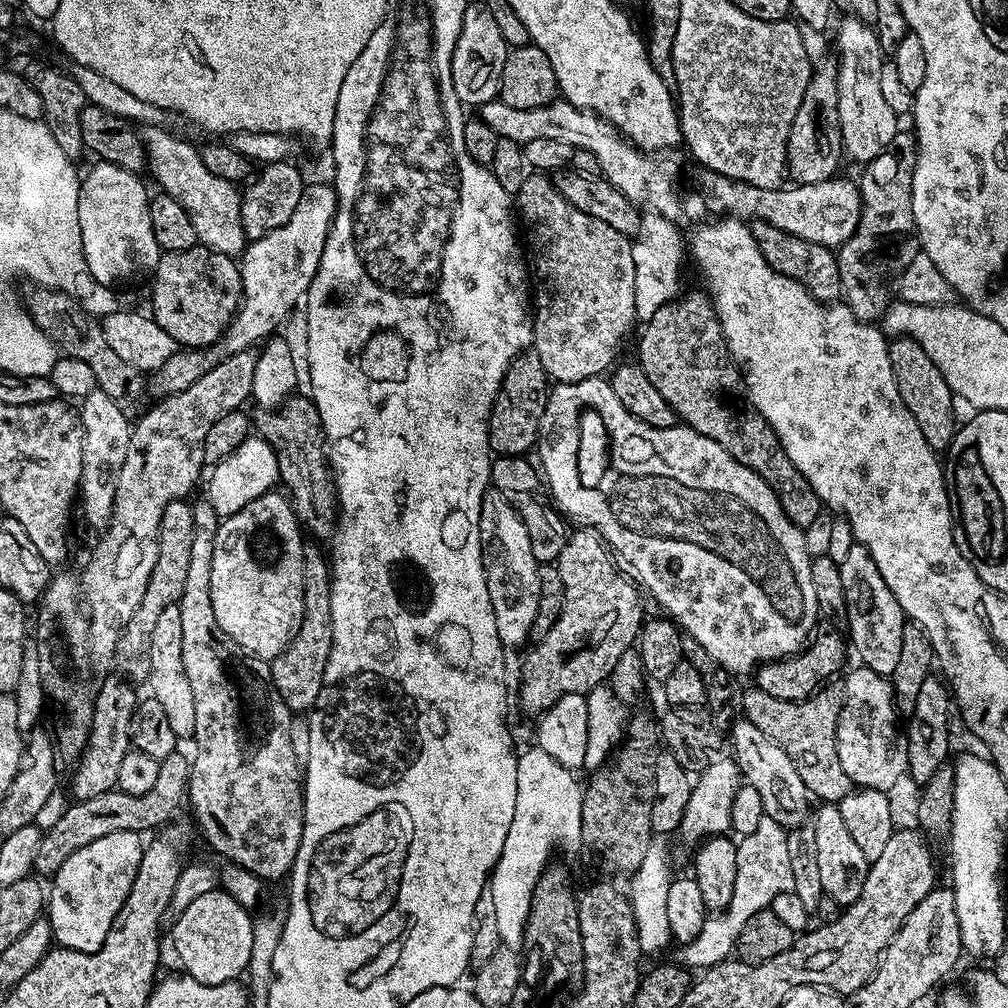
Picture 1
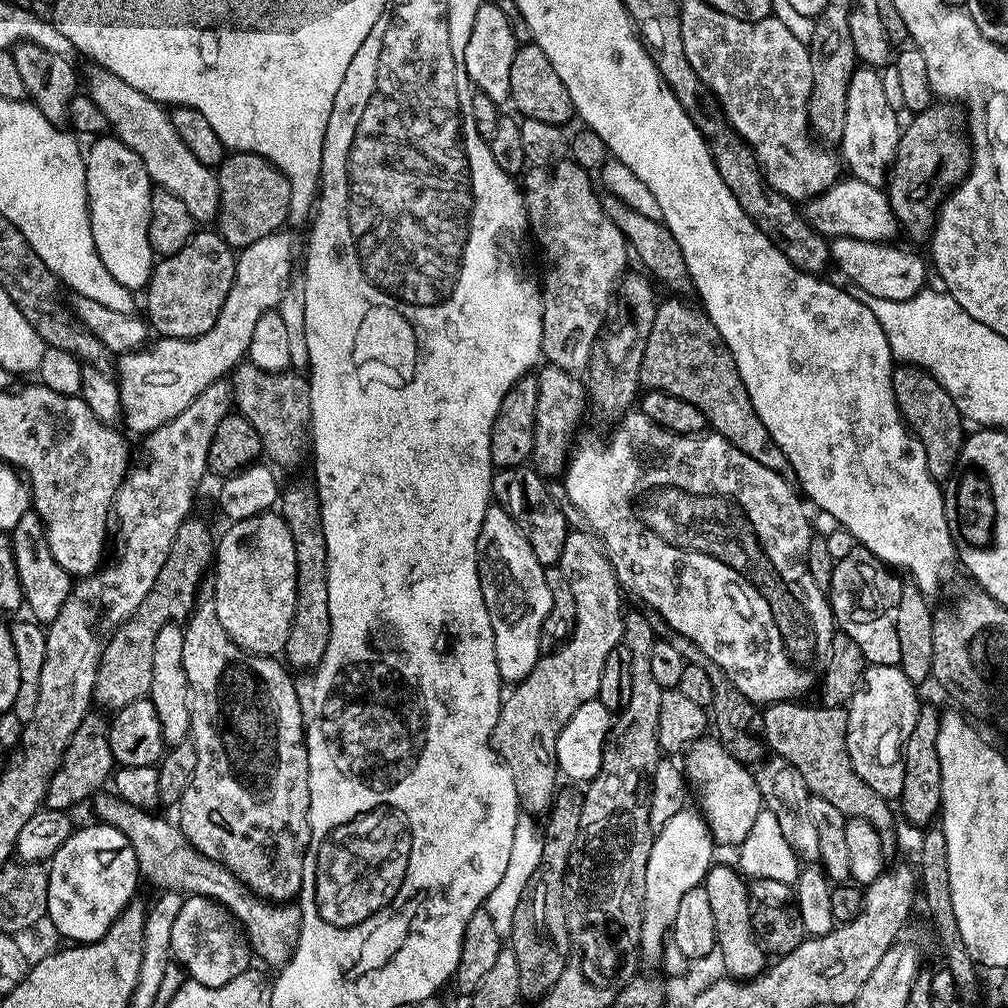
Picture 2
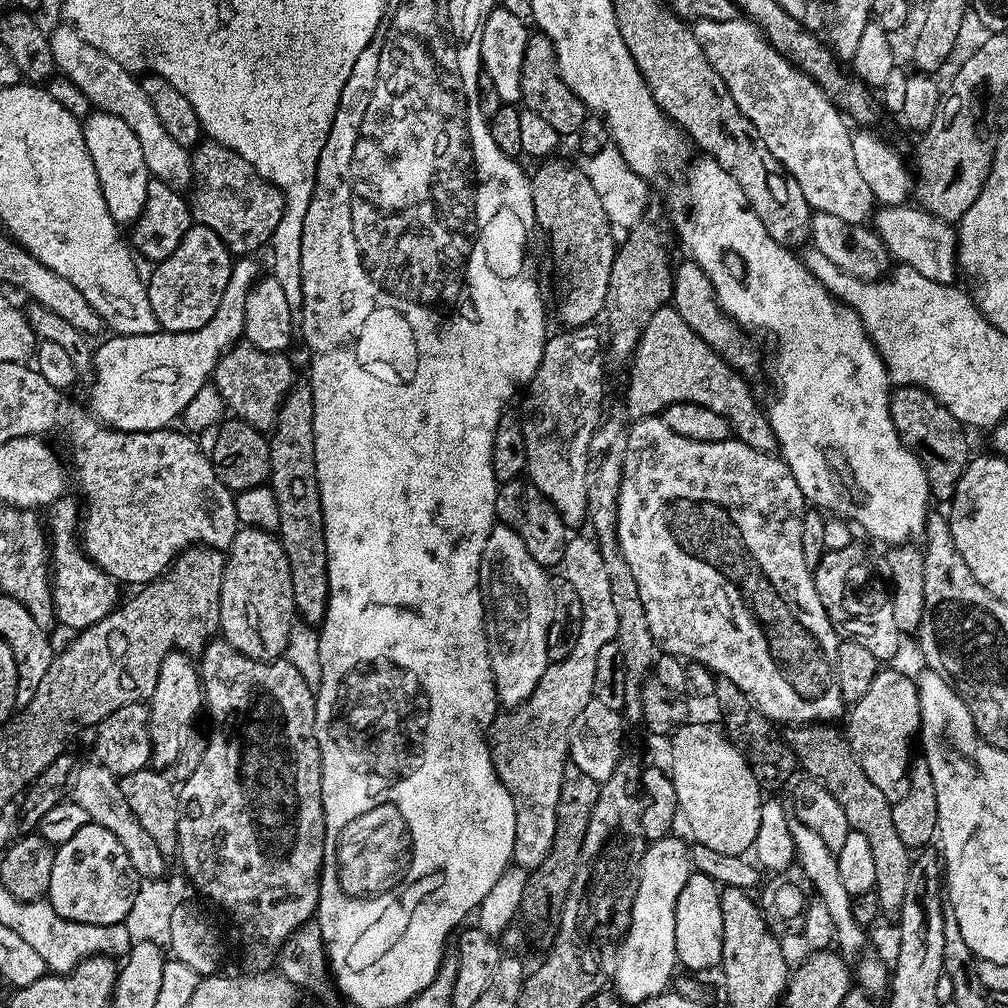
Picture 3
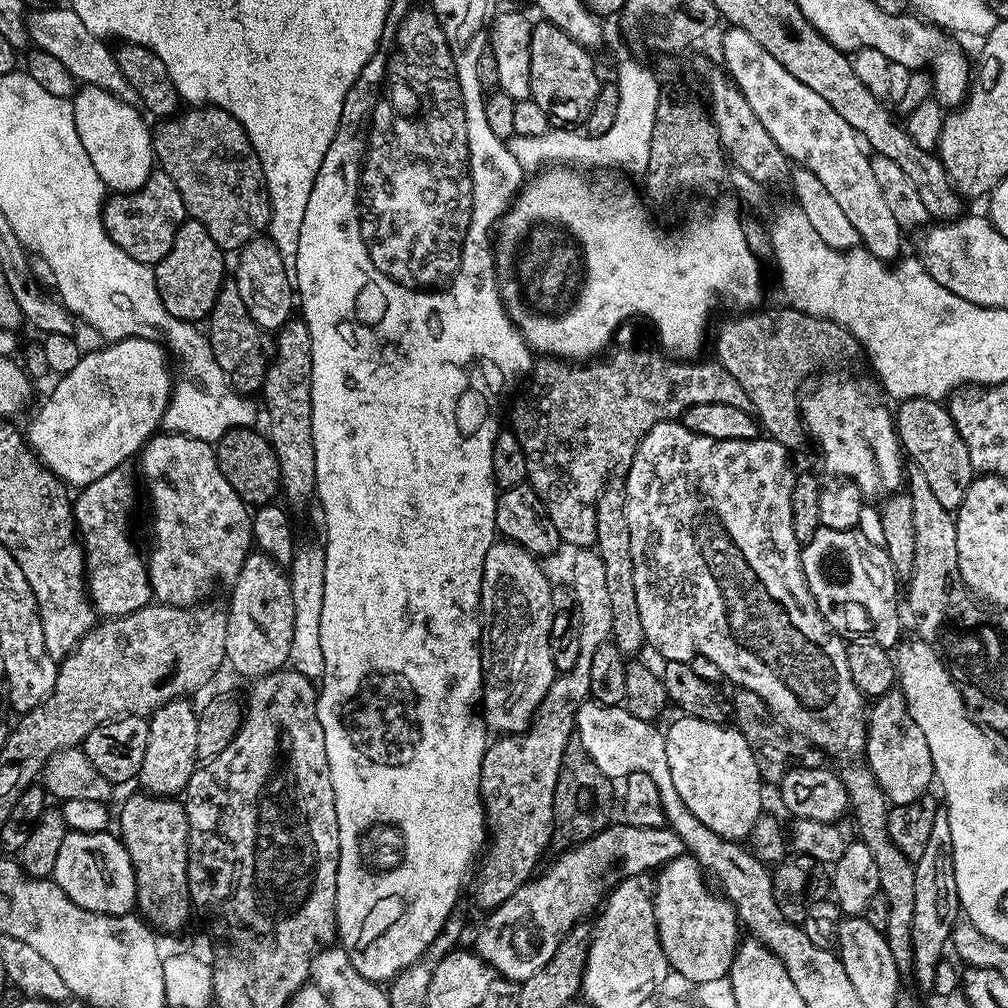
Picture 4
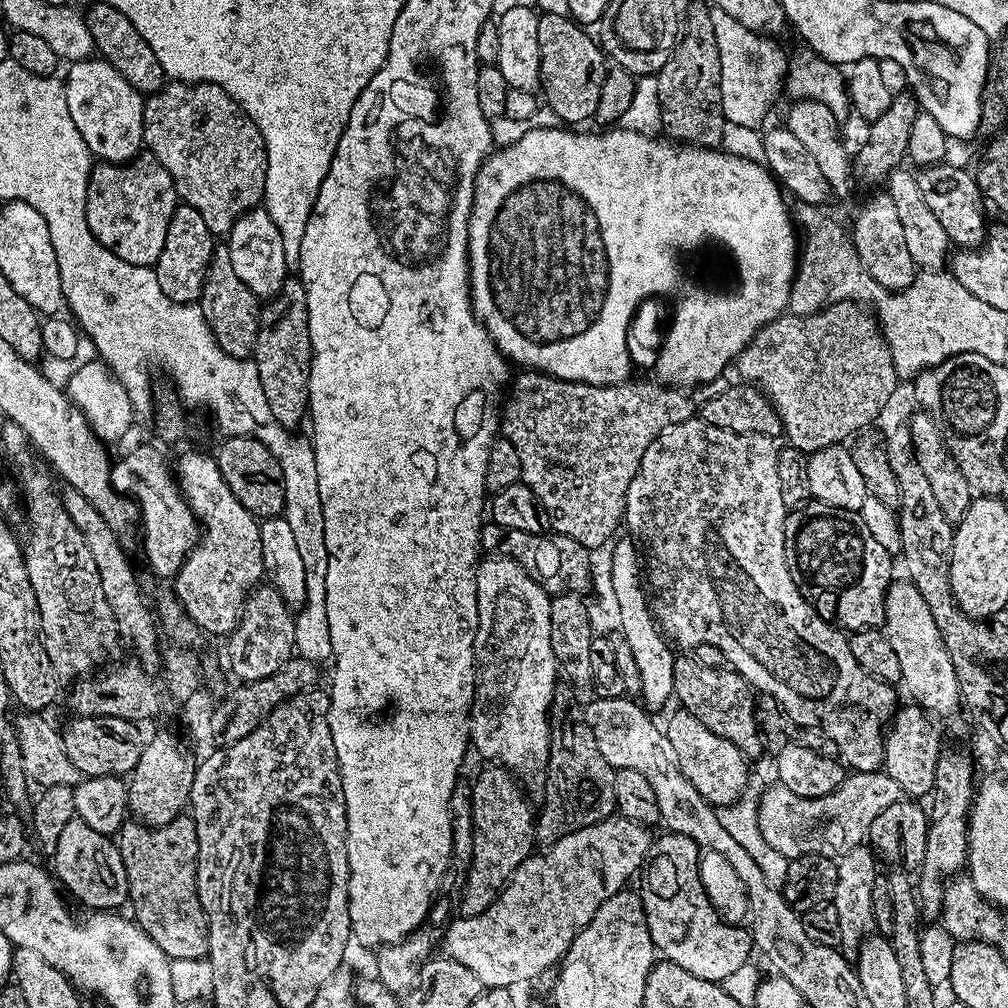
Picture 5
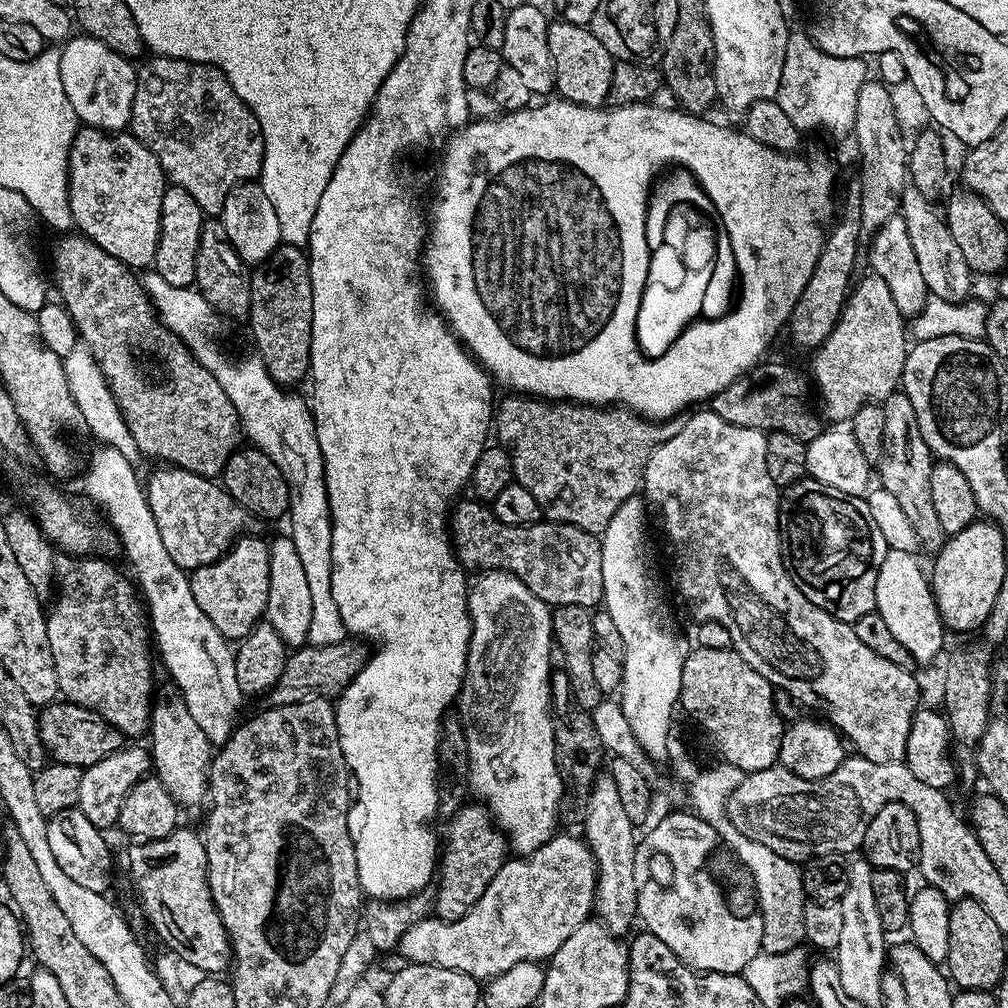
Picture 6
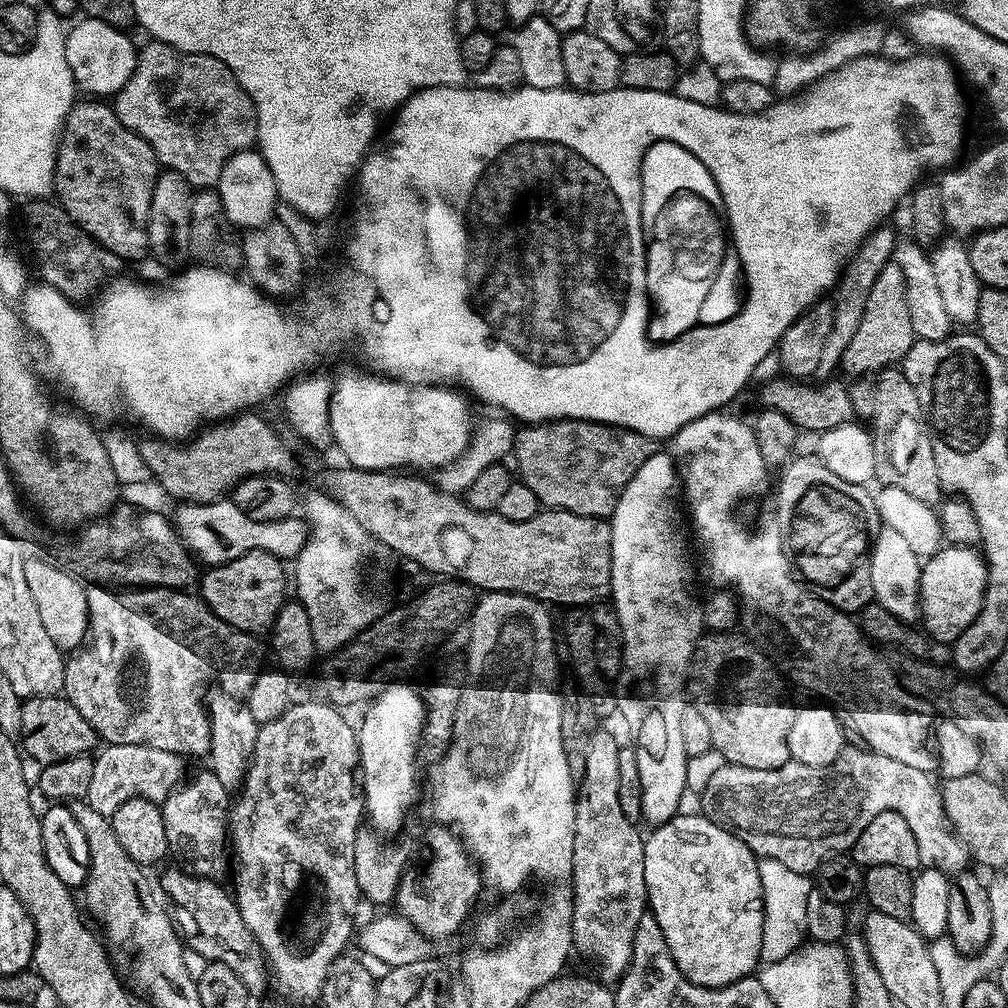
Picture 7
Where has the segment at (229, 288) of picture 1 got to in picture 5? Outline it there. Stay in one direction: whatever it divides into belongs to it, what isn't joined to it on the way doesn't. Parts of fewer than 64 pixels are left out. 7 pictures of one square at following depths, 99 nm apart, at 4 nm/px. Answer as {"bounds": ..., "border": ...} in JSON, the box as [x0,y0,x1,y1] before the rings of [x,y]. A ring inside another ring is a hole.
{"bounds":[154,202,214,303],"border":[[[183,202],[177,203],[170,218],[170,227],[166,230],[166,243],[162,246],[162,254],[158,254],[154,265],[158,286],[162,286],[162,294],[166,294],[170,302],[197,303],[213,255],[214,237],[205,220],[198,215],[198,210],[194,210],[194,206]]]}

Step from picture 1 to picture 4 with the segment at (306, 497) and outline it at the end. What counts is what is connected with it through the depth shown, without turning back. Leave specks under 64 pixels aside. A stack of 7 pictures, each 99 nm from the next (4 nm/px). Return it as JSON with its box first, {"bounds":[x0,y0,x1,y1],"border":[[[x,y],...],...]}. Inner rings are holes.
{"bounds":[206,282,274,393],"border":[[[228,282],[221,287],[212,314],[206,321],[206,335],[218,366],[222,366],[237,393],[259,393],[264,386],[264,371],[272,361],[274,340],[250,318],[246,302],[242,302],[242,294],[238,294],[235,283]]]}

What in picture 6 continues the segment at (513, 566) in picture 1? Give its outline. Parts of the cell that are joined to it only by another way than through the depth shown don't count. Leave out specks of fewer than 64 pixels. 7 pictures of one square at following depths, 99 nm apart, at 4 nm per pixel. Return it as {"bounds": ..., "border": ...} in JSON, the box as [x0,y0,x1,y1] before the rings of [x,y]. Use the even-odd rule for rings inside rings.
{"bounds":[458,572,565,854],"border":[[[484,572],[480,581],[471,585],[468,593],[468,611],[472,614],[472,637],[468,647],[468,669],[464,675],[464,686],[458,697],[458,715],[464,721],[466,746],[468,747],[468,787],[477,801],[483,802],[492,814],[497,828],[504,833],[511,851],[527,854],[538,850],[552,839],[556,828],[556,815],[560,812],[560,799],[565,799],[564,783],[555,764],[553,713],[550,711],[549,672],[554,667],[554,641],[552,639],[552,614],[524,583],[510,572]]]}

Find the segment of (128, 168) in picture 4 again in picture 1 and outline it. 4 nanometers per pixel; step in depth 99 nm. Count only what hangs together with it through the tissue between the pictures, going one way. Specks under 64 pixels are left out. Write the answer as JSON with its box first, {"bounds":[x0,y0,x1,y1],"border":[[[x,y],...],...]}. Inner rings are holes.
{"bounds":[78,162,162,286],"border":[[[96,162],[96,165],[82,176],[78,198],[78,226],[82,230],[82,250],[90,274],[94,274],[98,282],[109,286],[128,284],[131,280],[147,281],[155,273],[162,255],[158,242],[154,238],[154,230],[150,226],[148,213],[150,192],[144,189],[140,179],[137,173],[126,170],[122,166],[103,162]]]}

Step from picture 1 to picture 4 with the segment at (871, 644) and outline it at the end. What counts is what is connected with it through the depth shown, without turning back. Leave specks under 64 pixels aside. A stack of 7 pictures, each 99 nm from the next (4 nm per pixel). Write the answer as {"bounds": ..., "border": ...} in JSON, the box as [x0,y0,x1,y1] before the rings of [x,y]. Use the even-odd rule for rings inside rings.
{"bounds":[800,526,901,650],"border":[[[821,526],[809,544],[800,549],[806,586],[826,622],[848,638],[878,642],[892,650],[901,643],[900,608],[896,605],[898,577],[886,550],[869,542],[858,530]]]}

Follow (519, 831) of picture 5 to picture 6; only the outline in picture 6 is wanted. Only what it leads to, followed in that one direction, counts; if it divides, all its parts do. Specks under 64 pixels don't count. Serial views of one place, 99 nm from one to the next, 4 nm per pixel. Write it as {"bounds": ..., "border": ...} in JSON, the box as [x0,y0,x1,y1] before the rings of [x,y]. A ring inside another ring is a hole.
{"bounds":[434,802,510,920],"border":[[[468,802],[454,813],[448,823],[448,841],[443,841],[438,864],[438,883],[435,885],[434,912],[441,920],[457,920],[467,914],[482,898],[494,874],[509,859],[510,845],[496,826],[491,812],[480,802]]]}

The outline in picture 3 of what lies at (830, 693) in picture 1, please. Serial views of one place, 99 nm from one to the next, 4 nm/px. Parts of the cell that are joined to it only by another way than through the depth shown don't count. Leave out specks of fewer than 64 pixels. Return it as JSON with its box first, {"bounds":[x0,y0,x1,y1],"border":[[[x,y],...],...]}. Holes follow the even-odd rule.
{"bounds":[786,722,914,917],"border":[[[825,722],[823,724],[802,724],[793,727],[789,732],[792,733],[787,733],[786,739],[788,745],[794,750],[797,765],[803,771],[805,768],[808,771],[805,773],[811,779],[826,786],[826,790],[830,790],[830,794],[834,794],[834,798],[838,798],[838,806],[842,806],[842,811],[846,813],[849,829],[863,834],[866,837],[866,842],[870,842],[870,854],[874,857],[874,878],[876,879],[874,891],[880,903],[881,913],[885,917],[899,917],[902,900],[906,898],[906,886],[910,886],[910,870],[914,863],[914,856],[906,846],[906,842],[902,842],[902,837],[898,835],[898,829],[894,827],[893,801],[886,794],[882,794],[882,790],[878,790],[878,786],[874,786],[874,782],[870,782],[870,778],[866,778],[866,770],[862,770],[854,750],[848,745],[847,735],[841,729],[839,732],[836,726]]]}

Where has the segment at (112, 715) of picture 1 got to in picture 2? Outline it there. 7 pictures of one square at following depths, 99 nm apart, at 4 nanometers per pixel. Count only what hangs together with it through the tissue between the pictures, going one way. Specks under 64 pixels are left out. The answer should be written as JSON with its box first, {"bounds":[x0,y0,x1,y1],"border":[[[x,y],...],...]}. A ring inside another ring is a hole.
{"bounds":[43,710,114,812],"border":[[[96,710],[89,711],[88,716],[82,718],[82,726],[74,730],[74,738],[70,738],[70,746],[66,746],[64,761],[58,766],[54,778],[50,778],[50,786],[46,790],[43,807],[68,812],[75,804],[80,804],[83,800],[91,801],[103,789],[100,787],[107,780],[109,783],[114,772],[114,761],[108,741],[108,726],[109,721],[103,720]]]}

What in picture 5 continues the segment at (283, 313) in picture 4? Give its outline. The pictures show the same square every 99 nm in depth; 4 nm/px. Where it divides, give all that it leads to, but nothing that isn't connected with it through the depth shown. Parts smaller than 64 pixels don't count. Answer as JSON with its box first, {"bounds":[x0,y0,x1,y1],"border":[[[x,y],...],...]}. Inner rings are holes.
{"bounds":[226,206,290,301],"border":[[[263,206],[251,208],[240,215],[238,222],[234,222],[232,229],[226,233],[226,247],[234,274],[238,274],[238,278],[242,278],[242,282],[246,282],[261,301],[271,300],[289,279],[290,269],[286,266],[286,250],[282,250],[282,234],[278,234],[278,226],[274,226]]]}

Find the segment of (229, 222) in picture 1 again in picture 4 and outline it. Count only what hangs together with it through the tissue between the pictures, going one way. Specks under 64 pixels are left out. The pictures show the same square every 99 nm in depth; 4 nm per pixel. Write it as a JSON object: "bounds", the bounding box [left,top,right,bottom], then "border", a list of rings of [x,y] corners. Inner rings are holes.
{"bounds":[26,6,136,100],"border":[[[70,6],[37,8],[27,13],[26,19],[29,41],[39,51],[54,54],[54,58],[58,58],[58,62],[62,62],[62,66],[66,66],[66,70],[70,70],[72,77],[81,85],[101,88],[120,100],[136,100],[136,91],[126,82],[126,78],[122,78],[122,70],[118,70],[113,49],[108,49],[101,37],[90,34],[82,18],[78,18],[78,14]]]}

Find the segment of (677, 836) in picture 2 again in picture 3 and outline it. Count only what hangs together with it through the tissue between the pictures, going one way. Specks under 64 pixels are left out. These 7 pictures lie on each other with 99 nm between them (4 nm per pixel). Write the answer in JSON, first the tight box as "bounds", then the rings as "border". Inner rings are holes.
{"bounds":[610,834,694,1006],"border":[[[669,834],[662,840],[653,840],[645,847],[644,857],[640,863],[640,875],[636,877],[636,893],[634,894],[634,902],[632,903],[632,917],[630,918],[630,926],[627,932],[624,933],[622,939],[619,941],[620,949],[616,952],[616,969],[613,970],[612,976],[610,972],[610,980],[614,985],[614,991],[621,1000],[624,1001],[625,1005],[628,1006],[639,1006],[642,1001],[650,998],[654,998],[656,995],[662,993],[669,987],[668,984],[672,980],[672,971],[678,968],[678,961],[676,959],[676,943],[674,942],[674,910],[676,909],[676,903],[678,902],[678,894],[682,892],[682,886],[686,884],[689,876],[692,875],[694,867],[692,865],[692,857],[690,855],[689,845],[684,845],[682,841],[675,840],[675,835]]]}

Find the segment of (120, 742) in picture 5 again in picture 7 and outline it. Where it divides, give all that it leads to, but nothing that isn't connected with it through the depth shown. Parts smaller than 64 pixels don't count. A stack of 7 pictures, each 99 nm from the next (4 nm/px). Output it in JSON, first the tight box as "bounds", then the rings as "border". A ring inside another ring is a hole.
{"bounds":[18,694,98,766],"border":[[[60,694],[29,696],[21,703],[18,740],[22,745],[23,755],[29,761],[37,760],[37,765],[40,766],[53,764],[59,760],[69,760],[75,756],[89,755],[93,751],[91,748],[95,749],[98,744],[97,734],[90,726],[90,722],[86,722],[86,718],[82,718],[82,714],[74,710],[72,703]]]}

